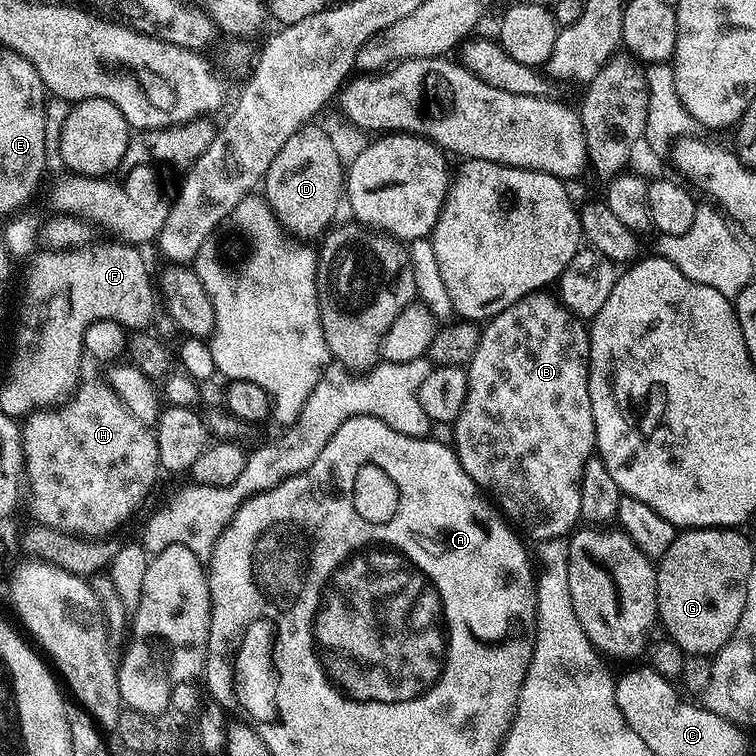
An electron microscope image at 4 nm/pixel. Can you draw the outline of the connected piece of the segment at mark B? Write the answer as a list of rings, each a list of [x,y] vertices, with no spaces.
[[[541,290],[524,296],[514,302],[506,310],[502,310],[483,325],[478,351],[468,363],[468,389],[466,402],[462,402],[462,410],[454,422],[454,439],[452,441],[459,464],[471,480],[479,485],[499,508],[499,511],[527,538],[535,542],[561,539],[569,535],[579,523],[581,512],[581,478],[585,464],[595,453],[596,431],[594,430],[594,414],[590,406],[590,390],[588,389],[588,359],[590,358],[590,332],[585,321],[574,315],[565,304],[560,303],[551,291]]]

